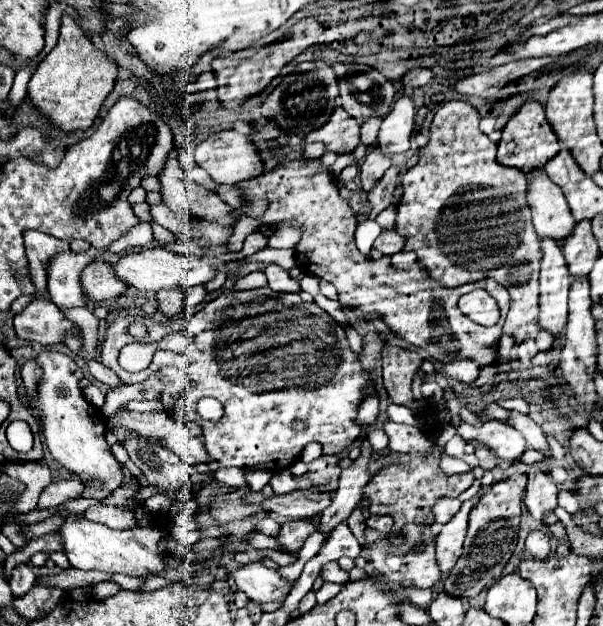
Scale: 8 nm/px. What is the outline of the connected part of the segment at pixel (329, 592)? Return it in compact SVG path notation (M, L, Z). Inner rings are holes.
M323 582L323 586L317 590L317 602L327 602L331 600L339 590L343 588L343 584L335 584L335 582Z

